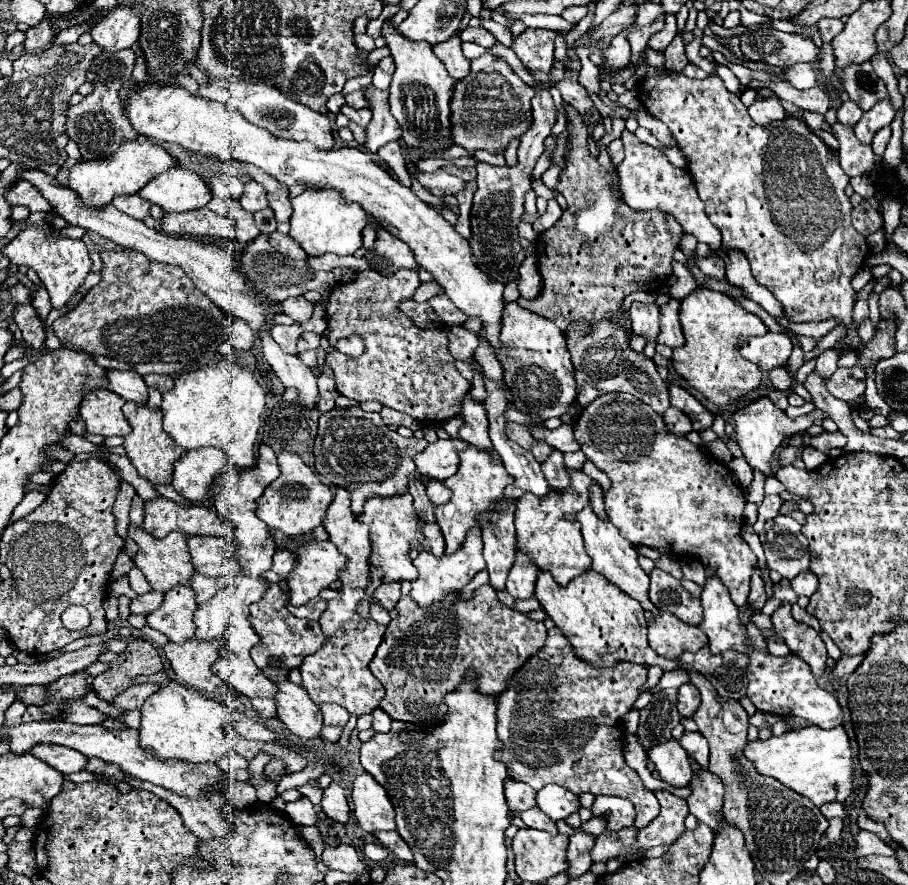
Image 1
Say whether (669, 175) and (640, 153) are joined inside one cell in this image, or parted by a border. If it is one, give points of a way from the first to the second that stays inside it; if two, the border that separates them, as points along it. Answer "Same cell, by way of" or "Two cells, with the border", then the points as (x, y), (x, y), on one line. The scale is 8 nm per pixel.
Same cell, by way of (645, 161)

